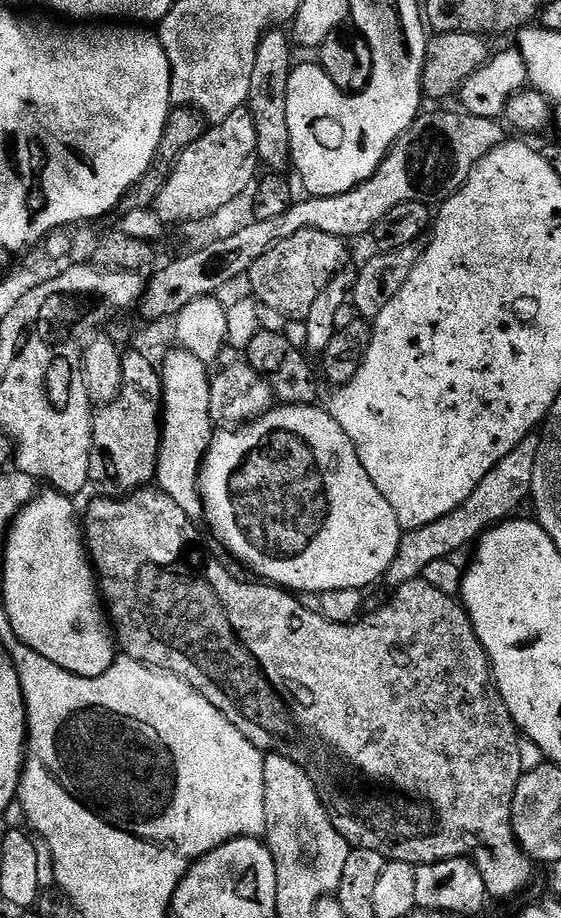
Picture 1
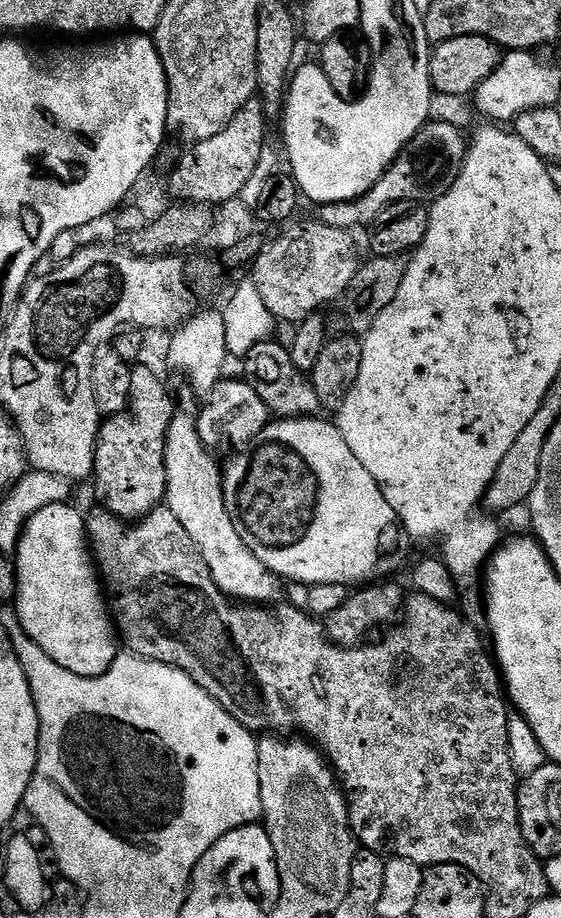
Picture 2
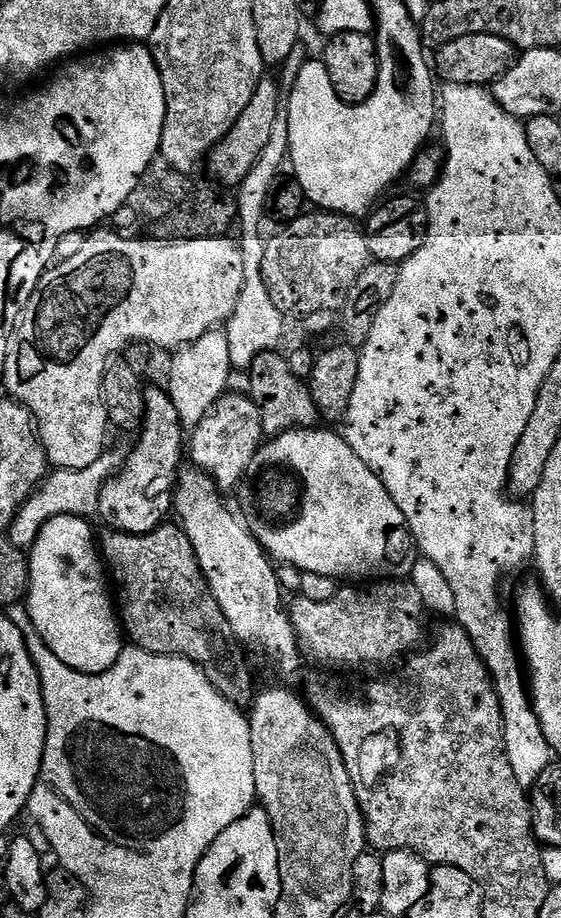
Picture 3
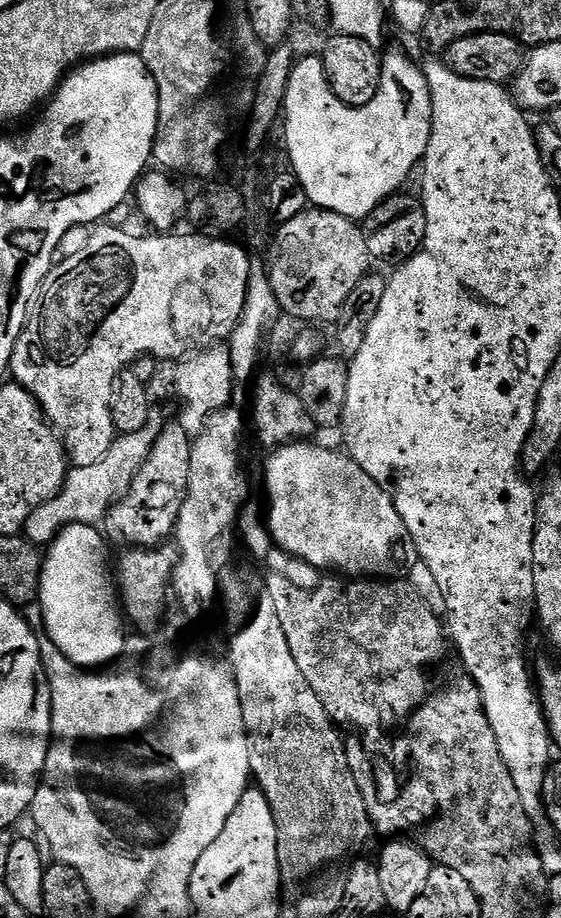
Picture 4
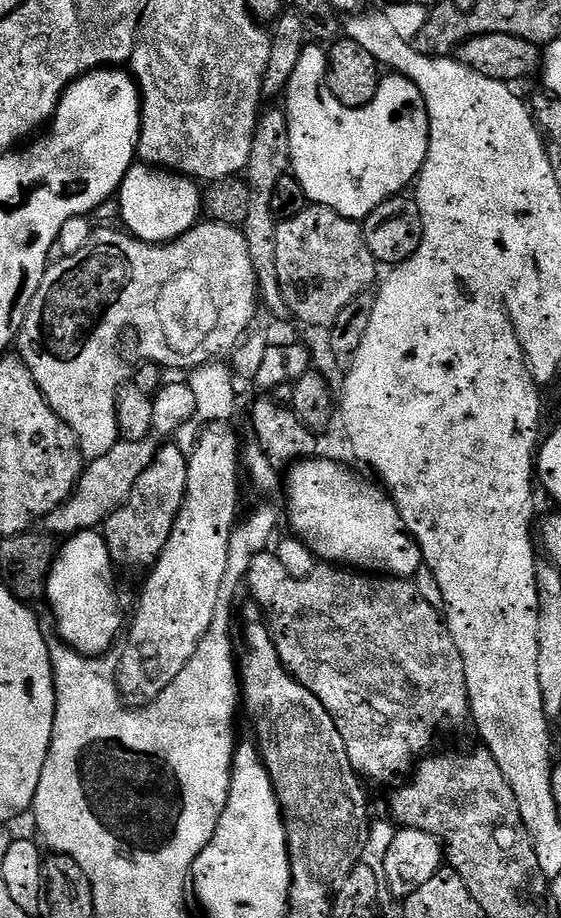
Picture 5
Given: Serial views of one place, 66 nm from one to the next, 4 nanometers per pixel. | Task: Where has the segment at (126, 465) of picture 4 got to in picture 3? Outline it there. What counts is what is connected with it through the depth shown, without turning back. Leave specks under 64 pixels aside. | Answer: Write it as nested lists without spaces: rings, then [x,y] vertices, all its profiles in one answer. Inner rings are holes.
[[[116,448],[113,452],[112,449],[105,450],[98,458],[98,462],[94,462],[94,466],[86,466],[82,470],[58,468],[49,471],[42,483],[32,491],[30,499],[16,513],[16,517],[6,533],[8,539],[14,542],[14,546],[28,550],[38,538],[42,526],[46,526],[46,522],[50,522],[50,518],[59,516],[95,517],[104,483],[111,480],[123,468],[125,459],[125,449]]]

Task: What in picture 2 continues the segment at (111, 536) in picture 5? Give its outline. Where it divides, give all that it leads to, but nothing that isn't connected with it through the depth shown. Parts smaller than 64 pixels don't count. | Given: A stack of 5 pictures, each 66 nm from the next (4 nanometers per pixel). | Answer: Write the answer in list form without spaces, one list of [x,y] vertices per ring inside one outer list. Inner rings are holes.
[[[133,367],[130,378],[130,398],[127,412],[107,417],[101,423],[100,437],[96,439],[96,466],[94,481],[96,480],[96,496],[99,507],[120,520],[135,522],[143,516],[149,516],[154,509],[164,504],[166,494],[166,446],[168,445],[168,431],[172,417],[176,415],[177,405],[172,405],[172,396],[166,385],[160,381],[160,376],[152,368]]]

